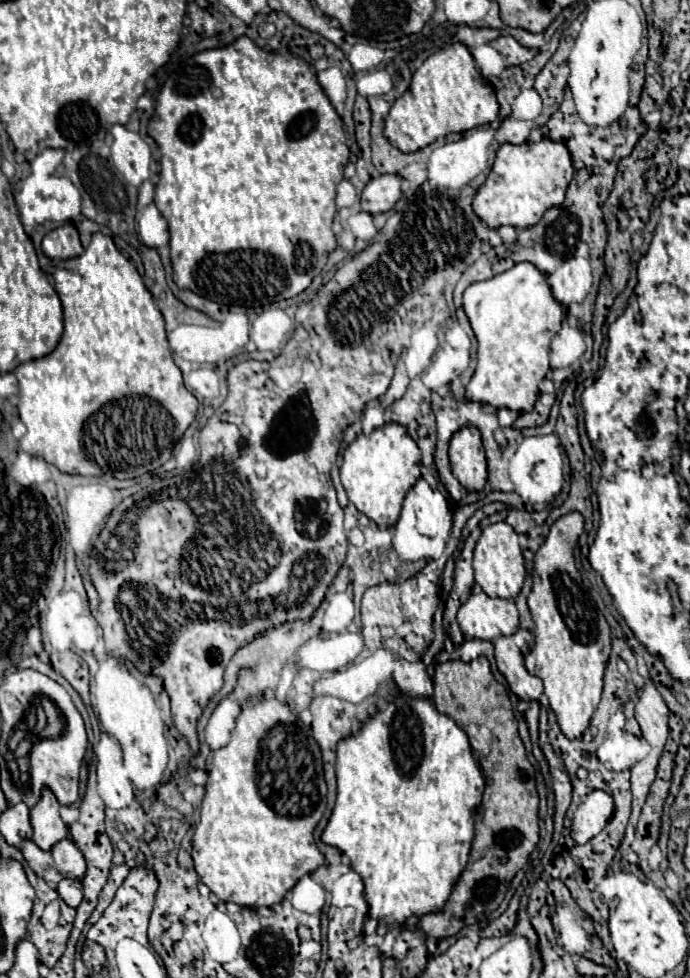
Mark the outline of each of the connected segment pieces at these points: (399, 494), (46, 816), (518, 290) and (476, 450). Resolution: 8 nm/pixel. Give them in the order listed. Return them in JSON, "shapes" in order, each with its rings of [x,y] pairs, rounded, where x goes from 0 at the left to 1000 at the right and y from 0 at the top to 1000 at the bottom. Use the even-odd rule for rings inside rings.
{"shapes":[[[[558,434],[538,444],[520,444],[497,464],[494,493],[514,519],[546,538],[570,538],[578,532],[587,505],[610,487],[610,462],[601,450],[578,434]]],[[[62,806],[57,820],[42,828],[48,845],[48,861],[71,869],[80,861],[97,857],[97,845],[86,834],[88,822],[80,818],[80,812],[71,806]]],[[[752,268],[709,286],[677,292],[671,315],[691,346],[691,376],[677,393],[674,409],[770,421],[781,405],[781,391],[796,380],[799,348],[813,337],[819,325],[790,280],[772,270]]],[[[671,438],[657,444],[651,456],[654,483],[680,503],[694,503],[706,493],[706,470],[691,438]]]]}

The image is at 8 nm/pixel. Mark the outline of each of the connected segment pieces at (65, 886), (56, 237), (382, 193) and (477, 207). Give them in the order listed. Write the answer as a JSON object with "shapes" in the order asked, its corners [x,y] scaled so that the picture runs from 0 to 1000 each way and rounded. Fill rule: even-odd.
{"shapes":[[[[91,898],[83,904],[83,912],[86,916],[106,928],[112,928],[120,920],[120,910],[117,910],[117,902],[114,900],[103,900],[103,898]]],[[[94,229],[88,233],[74,235],[62,243],[62,260],[74,266],[100,266],[120,260],[120,252],[114,247],[114,237],[106,229]]],[[[555,178],[541,182],[523,196],[523,215],[535,219],[564,217],[581,202],[581,182]]],[[[787,141],[778,147],[729,147],[720,153],[714,172],[706,184],[694,190],[686,202],[686,217],[709,231],[743,231],[767,233],[778,229],[787,219],[810,211],[819,202],[819,194],[830,182],[830,168],[819,147]]]]}

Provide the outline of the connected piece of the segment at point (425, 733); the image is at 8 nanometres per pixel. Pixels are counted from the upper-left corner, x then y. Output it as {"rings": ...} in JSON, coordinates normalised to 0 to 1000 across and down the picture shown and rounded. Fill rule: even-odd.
{"rings":[[[575,712],[572,720],[578,724],[570,724],[570,730],[549,728],[541,734],[535,734],[523,748],[517,753],[506,753],[497,755],[488,763],[488,820],[483,826],[483,832],[474,840],[474,847],[465,853],[465,859],[477,865],[491,867],[509,881],[509,888],[514,892],[520,892],[526,904],[529,904],[529,920],[535,926],[535,937],[546,939],[549,945],[555,947],[572,947],[572,945],[587,945],[590,939],[596,937],[616,937],[625,933],[639,933],[662,898],[668,896],[671,888],[677,885],[677,877],[683,869],[683,862],[687,857],[687,834],[688,828],[697,823],[697,812],[700,812],[700,804],[697,802],[697,787],[691,783],[691,779],[686,777],[683,771],[683,763],[677,757],[677,751],[645,730],[636,730],[630,726],[630,720],[625,716],[616,714],[587,714],[587,712]]]}

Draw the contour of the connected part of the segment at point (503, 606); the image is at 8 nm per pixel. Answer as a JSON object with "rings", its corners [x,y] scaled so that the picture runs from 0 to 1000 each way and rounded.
{"rings":[[[686,605],[665,622],[662,636],[674,650],[717,656],[723,650],[749,646],[752,626],[743,613],[709,611],[703,605]]]}

